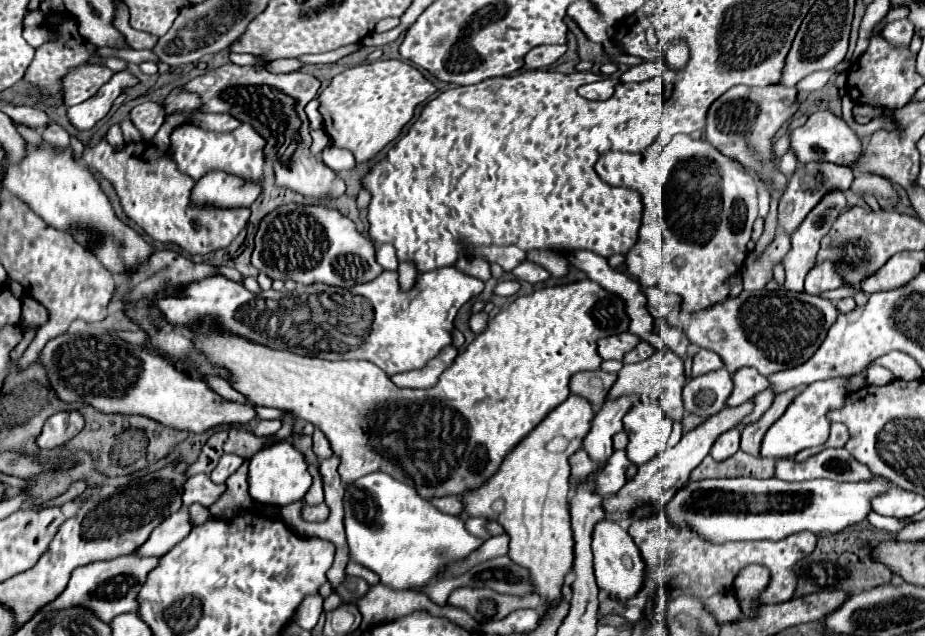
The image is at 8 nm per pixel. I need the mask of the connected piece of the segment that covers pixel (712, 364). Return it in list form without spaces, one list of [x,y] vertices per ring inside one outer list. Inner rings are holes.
[[[699,350],[693,356],[693,376],[701,376],[719,368],[723,368],[723,360],[711,350]]]

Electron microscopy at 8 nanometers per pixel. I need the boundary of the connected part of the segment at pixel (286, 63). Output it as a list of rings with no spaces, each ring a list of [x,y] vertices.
[[[275,60],[275,62],[269,62],[265,68],[271,72],[277,72],[277,74],[287,74],[287,72],[297,72],[303,66],[305,64],[299,60]]]

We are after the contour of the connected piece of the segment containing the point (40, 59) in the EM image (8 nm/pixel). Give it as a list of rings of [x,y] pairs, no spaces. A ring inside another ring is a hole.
[[[67,20],[67,22],[59,24],[59,26],[57,26],[57,32],[59,32],[59,40],[53,42],[51,46],[47,46],[47,44],[39,46],[37,52],[35,52],[35,58],[33,58],[33,62],[31,62],[31,66],[27,68],[27,74],[25,74],[25,80],[43,86],[43,92],[49,96],[49,104],[53,104],[53,106],[59,106],[59,104],[63,102],[61,76],[67,74],[67,70],[69,70],[71,66],[87,64],[87,60],[90,65],[105,64],[104,58],[96,55],[93,56],[93,46],[87,44],[87,42],[83,42],[83,38],[81,38],[79,32],[77,32],[77,24],[75,24],[73,20]]]

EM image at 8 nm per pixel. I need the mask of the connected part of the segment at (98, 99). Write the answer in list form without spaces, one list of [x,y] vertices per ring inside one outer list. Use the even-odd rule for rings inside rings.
[[[123,70],[123,72],[115,72],[113,78],[99,88],[99,92],[87,100],[87,102],[81,102],[77,106],[71,106],[67,108],[67,116],[71,120],[71,124],[77,128],[77,130],[89,130],[97,124],[97,120],[101,120],[113,106],[113,100],[125,92],[127,88],[139,84],[139,78],[133,76],[129,70]]]

